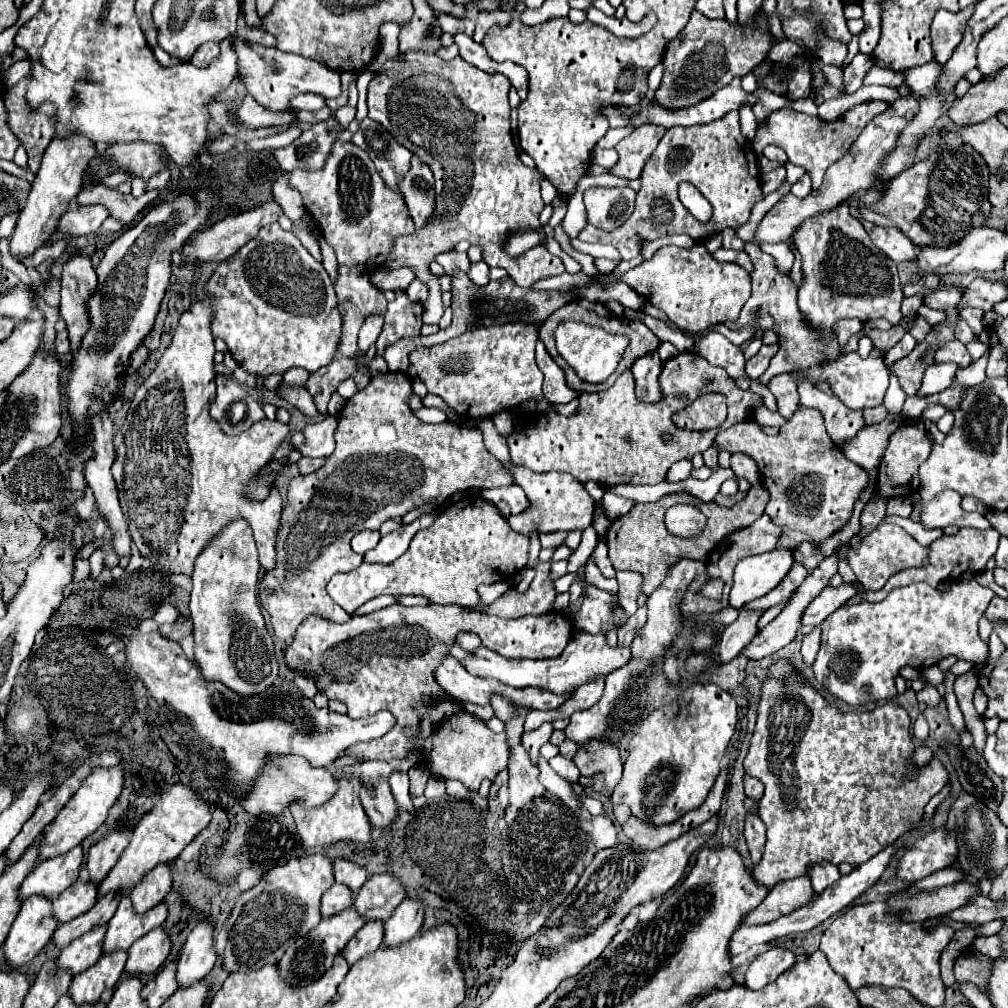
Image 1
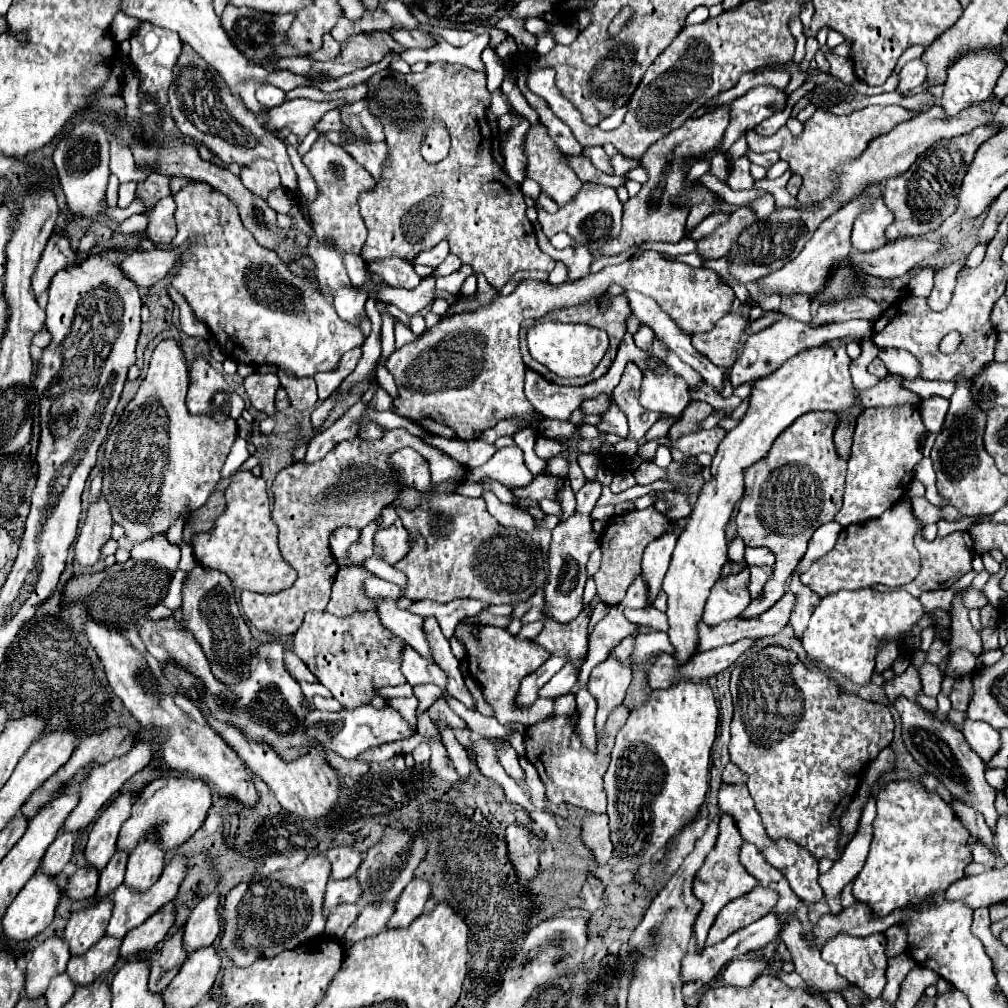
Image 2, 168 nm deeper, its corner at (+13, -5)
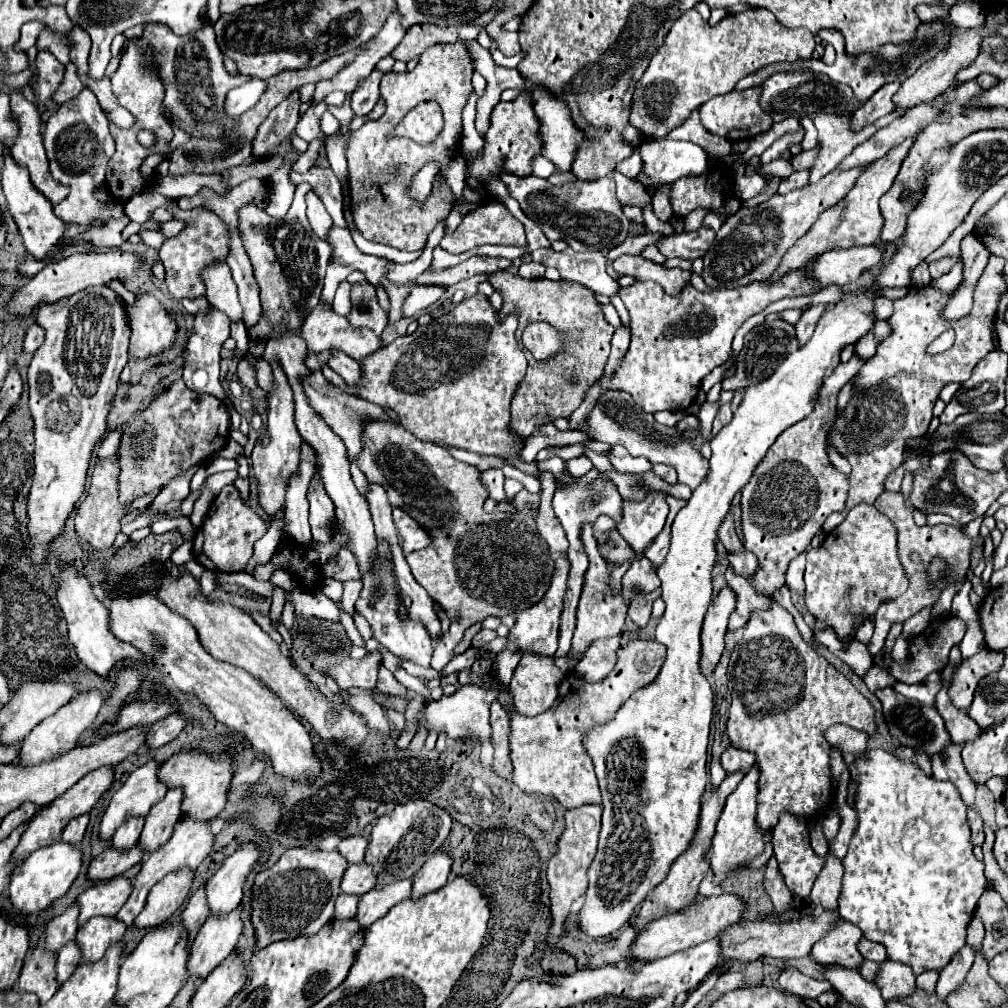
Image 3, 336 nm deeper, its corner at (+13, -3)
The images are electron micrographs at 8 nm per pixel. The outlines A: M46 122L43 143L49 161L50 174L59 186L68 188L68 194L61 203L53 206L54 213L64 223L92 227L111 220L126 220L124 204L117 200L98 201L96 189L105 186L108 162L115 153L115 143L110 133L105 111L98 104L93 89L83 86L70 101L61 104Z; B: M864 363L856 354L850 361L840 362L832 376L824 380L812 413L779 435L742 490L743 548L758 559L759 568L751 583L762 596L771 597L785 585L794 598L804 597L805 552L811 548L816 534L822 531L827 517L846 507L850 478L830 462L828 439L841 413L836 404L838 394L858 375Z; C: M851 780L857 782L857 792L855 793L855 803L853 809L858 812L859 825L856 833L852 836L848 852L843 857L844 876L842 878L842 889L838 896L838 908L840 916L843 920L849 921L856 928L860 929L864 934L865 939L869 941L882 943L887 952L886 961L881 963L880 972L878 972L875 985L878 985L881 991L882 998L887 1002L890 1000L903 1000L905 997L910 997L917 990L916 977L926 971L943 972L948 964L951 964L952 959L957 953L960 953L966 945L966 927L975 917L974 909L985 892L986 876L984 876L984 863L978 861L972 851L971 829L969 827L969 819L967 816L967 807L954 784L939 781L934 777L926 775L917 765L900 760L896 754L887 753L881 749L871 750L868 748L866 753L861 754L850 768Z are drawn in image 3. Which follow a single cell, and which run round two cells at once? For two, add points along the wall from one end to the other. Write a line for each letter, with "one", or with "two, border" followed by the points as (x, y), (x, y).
A: one
B: two, border (804, 553), (801, 552), (788, 564), (784, 574), (785, 584)
C: two, border (887, 958), (907, 965), (916, 976)

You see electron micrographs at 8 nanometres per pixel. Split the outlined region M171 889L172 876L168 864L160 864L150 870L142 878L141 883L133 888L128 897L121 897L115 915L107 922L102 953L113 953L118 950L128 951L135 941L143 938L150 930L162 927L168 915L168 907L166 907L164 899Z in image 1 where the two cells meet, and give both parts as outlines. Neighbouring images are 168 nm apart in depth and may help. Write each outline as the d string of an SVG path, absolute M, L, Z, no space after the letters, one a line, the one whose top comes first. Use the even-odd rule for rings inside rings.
M160 864L150 870L142 878L132 892L129 893L129 899L135 914L143 915L154 906L164 902L165 896L172 889L172 876L168 864Z
M121 897L117 911L107 922L102 953L128 951L139 938L150 930L162 927L167 919L168 907L164 902L154 906L143 915L135 914L129 897Z

